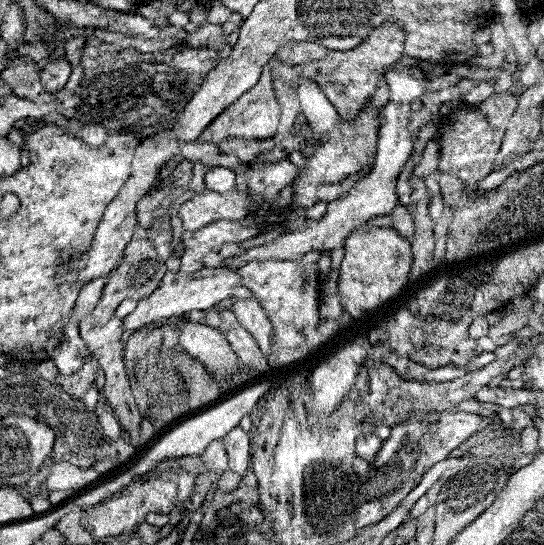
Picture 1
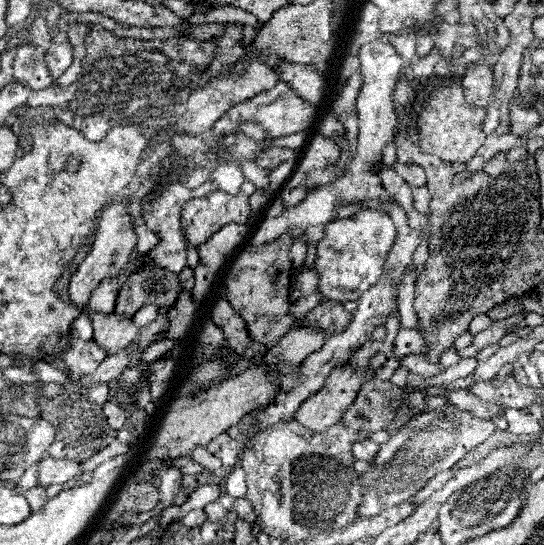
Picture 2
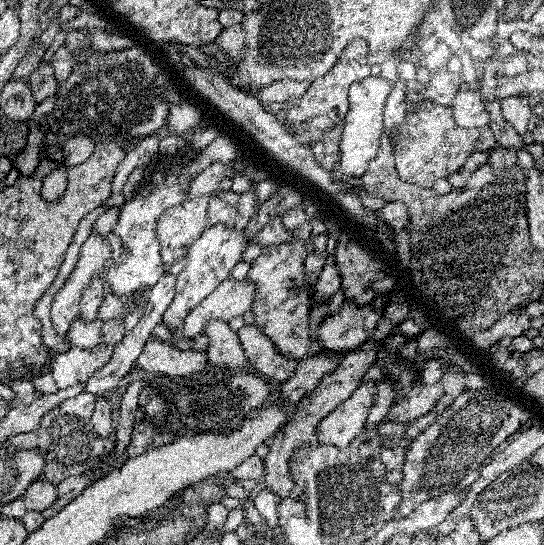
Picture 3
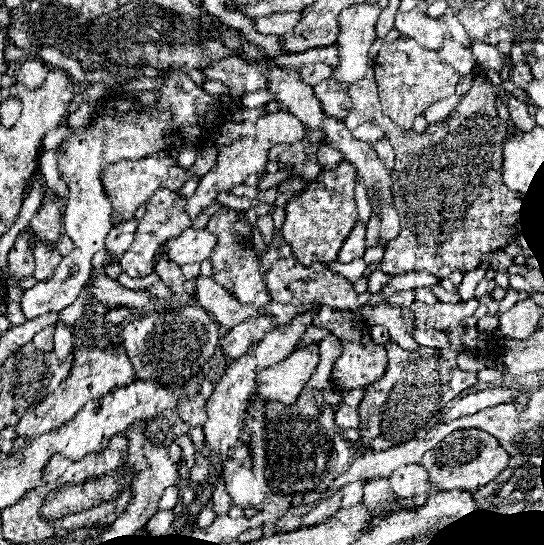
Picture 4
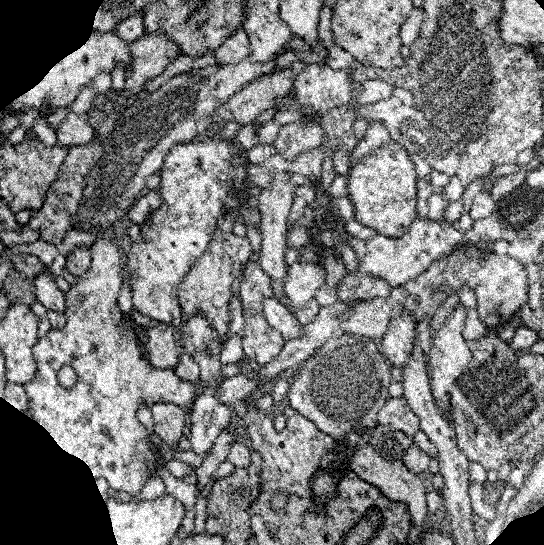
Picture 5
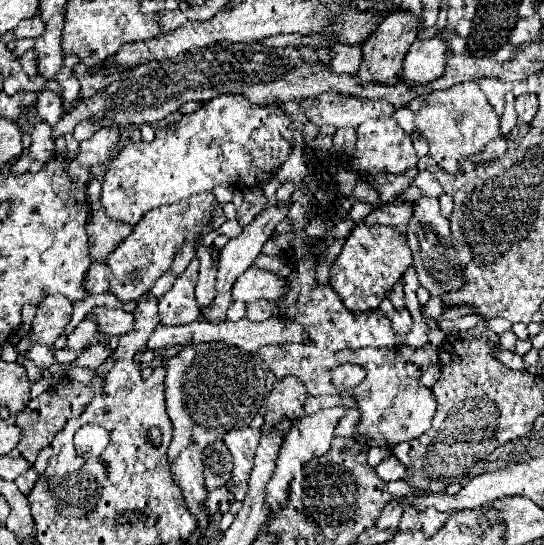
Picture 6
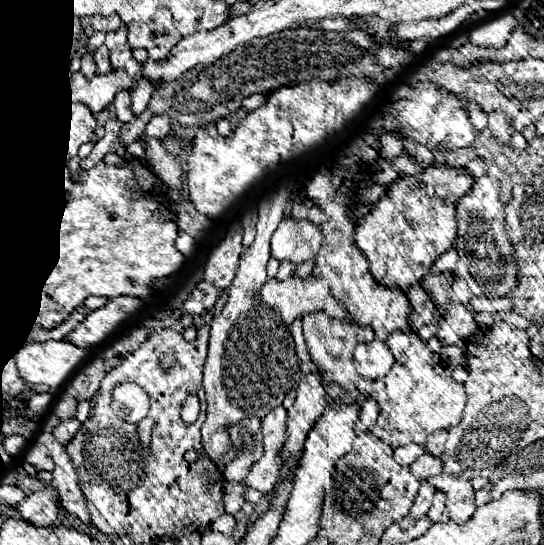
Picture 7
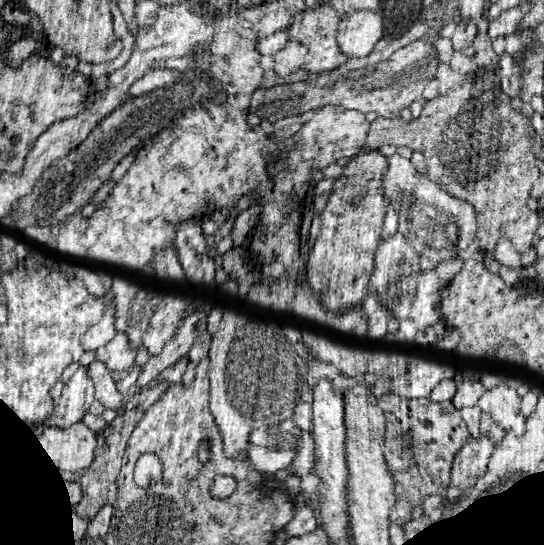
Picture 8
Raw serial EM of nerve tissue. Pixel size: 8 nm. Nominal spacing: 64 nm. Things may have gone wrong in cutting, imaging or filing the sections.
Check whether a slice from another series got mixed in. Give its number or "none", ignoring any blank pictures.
none

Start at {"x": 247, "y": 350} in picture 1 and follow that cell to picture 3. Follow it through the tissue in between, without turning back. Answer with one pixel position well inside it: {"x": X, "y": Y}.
{"x": 224, "y": 349}

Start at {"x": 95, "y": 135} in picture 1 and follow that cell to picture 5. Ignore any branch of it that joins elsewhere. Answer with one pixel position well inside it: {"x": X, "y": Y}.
{"x": 79, "y": 260}

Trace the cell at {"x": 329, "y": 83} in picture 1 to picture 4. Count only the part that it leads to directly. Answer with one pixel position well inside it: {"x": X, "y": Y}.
{"x": 318, "y": 28}

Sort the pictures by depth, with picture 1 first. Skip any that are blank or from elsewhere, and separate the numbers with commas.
1, 2, 3, 4, 5, 6, 7, 8

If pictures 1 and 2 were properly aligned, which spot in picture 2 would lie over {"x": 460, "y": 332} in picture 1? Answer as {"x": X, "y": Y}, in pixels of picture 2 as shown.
{"x": 461, "y": 330}

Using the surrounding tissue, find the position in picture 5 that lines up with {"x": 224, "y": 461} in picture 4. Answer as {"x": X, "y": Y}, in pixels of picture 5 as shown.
{"x": 452, "y": 439}

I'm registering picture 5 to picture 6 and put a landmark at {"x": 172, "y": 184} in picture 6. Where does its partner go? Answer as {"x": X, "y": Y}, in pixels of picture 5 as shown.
{"x": 181, "y": 251}

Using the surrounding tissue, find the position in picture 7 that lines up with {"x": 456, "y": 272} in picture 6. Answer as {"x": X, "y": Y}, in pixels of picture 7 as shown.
{"x": 497, "y": 267}

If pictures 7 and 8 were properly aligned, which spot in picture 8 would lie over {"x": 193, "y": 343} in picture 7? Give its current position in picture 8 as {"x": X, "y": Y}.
{"x": 192, "y": 384}

